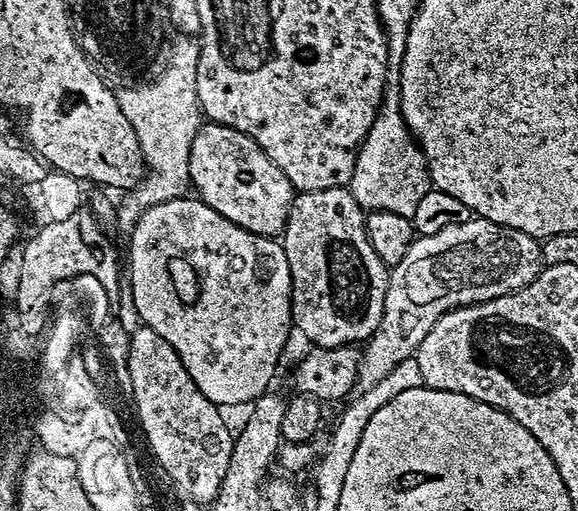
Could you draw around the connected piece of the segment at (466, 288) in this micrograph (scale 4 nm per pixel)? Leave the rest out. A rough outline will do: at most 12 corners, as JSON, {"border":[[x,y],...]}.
{"border":[[478,216],[418,236],[389,269],[356,392],[443,314],[519,291],[541,241]]}

